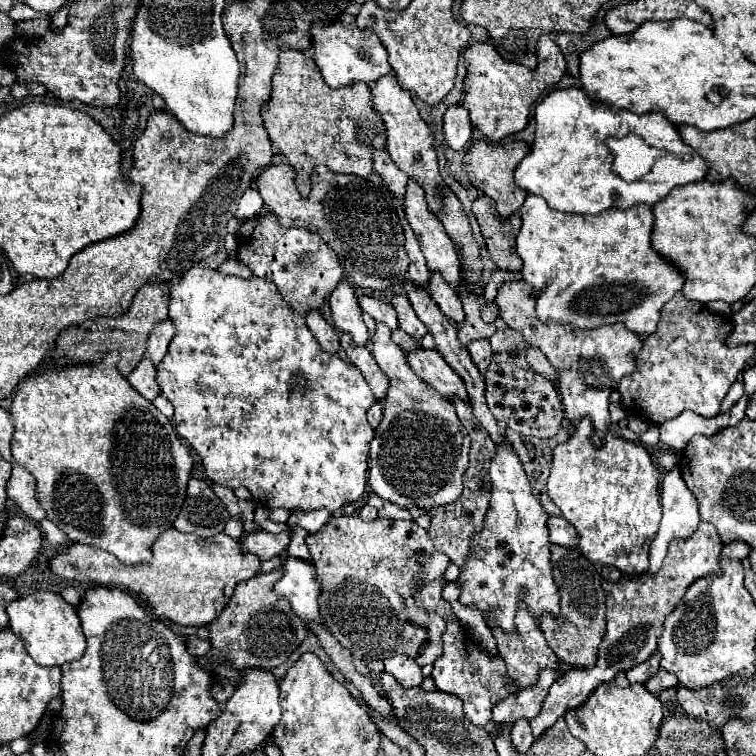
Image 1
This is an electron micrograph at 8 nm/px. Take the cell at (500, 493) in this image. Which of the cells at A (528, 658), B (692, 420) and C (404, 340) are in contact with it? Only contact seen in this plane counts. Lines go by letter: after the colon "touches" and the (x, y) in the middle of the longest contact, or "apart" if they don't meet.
A: touches (515, 616)
B: apart
C: apart

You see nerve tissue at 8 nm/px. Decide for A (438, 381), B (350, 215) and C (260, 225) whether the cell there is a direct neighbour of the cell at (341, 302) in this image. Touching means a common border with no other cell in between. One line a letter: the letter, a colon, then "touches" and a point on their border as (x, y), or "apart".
A: apart
B: touches (350, 281)
C: touches (334, 287)

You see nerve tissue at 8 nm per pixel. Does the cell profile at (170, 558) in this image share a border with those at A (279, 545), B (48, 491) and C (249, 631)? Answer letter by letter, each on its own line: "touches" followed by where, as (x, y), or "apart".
A: touches (248, 551)
B: touches (116, 556)
C: touches (231, 596)

